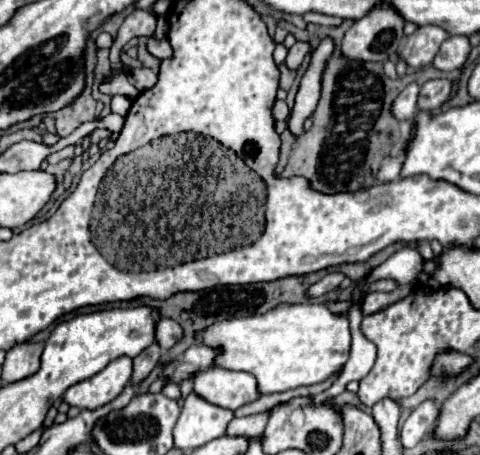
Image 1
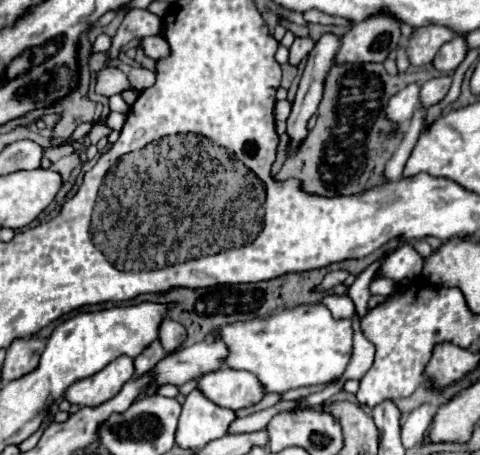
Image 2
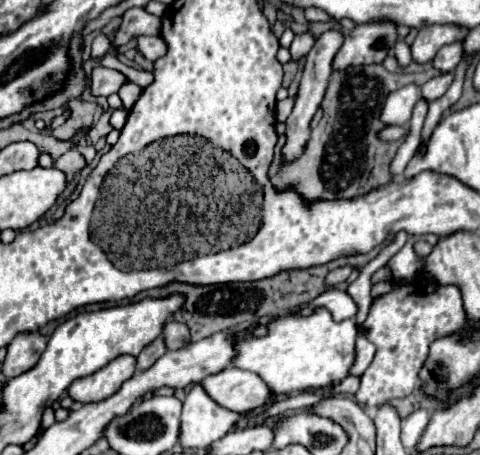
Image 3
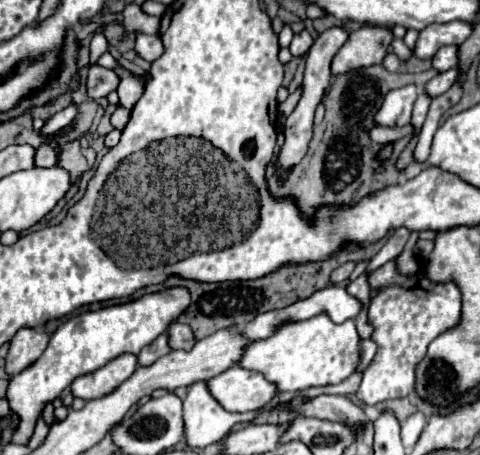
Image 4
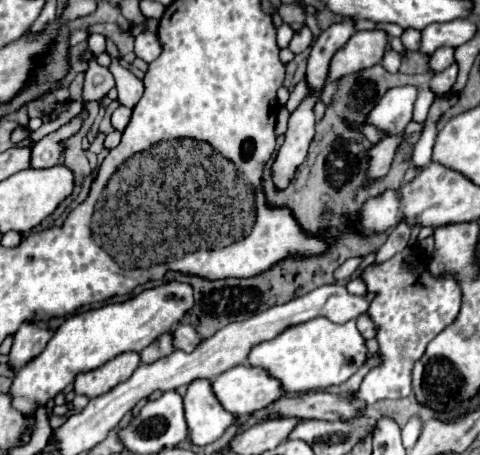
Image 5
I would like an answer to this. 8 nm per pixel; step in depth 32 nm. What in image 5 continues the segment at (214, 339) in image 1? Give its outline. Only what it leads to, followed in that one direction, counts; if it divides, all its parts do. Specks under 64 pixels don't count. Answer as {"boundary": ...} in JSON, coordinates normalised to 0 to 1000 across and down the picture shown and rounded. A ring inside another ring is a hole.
{"boundary":[[[654,699],[592,725],[571,747],[529,760],[513,800],[558,813],[588,840],[596,862],[633,862],[679,857],[683,848],[721,840],[763,796],[763,782],[767,760],[738,703],[721,712],[696,712],[683,699]]]}

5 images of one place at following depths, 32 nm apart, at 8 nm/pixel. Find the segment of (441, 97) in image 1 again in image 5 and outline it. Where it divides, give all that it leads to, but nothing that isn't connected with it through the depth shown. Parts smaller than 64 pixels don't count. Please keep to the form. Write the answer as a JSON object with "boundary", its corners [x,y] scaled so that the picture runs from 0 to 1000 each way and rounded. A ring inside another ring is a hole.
{"boundary":[[[938,141],[925,158],[913,158],[904,163],[904,171],[896,176],[896,193],[917,211],[925,202],[938,198],[938,189],[946,185],[950,176],[950,163],[954,163],[954,141]]]}

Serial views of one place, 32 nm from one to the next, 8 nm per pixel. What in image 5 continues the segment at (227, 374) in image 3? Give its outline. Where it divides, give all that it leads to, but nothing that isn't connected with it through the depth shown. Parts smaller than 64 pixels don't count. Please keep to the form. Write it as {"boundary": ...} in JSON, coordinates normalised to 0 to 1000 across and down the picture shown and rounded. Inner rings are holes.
{"boundary":[[[513,800],[463,818],[442,840],[442,853],[483,910],[525,910],[596,866],[583,853],[583,835],[567,835],[546,809],[517,809]]]}

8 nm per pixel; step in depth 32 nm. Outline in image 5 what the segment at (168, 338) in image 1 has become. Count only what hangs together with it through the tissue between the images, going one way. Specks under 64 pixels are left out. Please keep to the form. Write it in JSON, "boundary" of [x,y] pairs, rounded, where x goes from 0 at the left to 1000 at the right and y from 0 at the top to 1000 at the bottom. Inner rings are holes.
{"boundary":[[[375,712],[363,725],[363,760],[371,769],[396,774],[400,765],[408,765],[408,756],[417,756],[417,747],[421,747],[421,738],[408,730],[408,721],[400,721],[392,712]]]}

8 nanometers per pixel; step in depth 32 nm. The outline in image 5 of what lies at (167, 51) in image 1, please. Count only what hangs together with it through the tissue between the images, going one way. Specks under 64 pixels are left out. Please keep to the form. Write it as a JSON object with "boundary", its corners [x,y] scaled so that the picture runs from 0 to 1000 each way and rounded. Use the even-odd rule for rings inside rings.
{"boundary":[[[300,70],[292,79],[283,79],[283,92],[279,92],[279,119],[304,136],[317,136],[333,123],[338,105],[333,105],[333,92],[329,92],[329,79],[321,70]]]}

